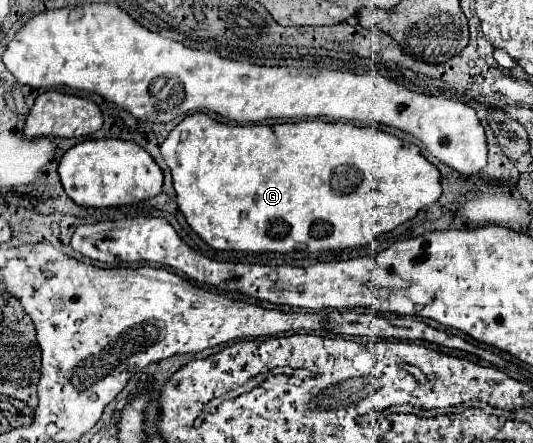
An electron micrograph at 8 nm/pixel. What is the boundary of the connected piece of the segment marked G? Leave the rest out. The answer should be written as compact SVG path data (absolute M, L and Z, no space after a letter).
M205 113L187 115L161 145L161 155L171 169L173 187L177 193L179 209L183 211L189 227L213 249L241 251L241 253L291 253L291 251L337 251L369 243L373 237L393 231L401 223L413 219L423 207L435 203L441 195L439 171L429 163L417 145L407 145L391 133L369 125L329 123L329 121L299 121L299 123L275 123L275 125L225 125L211 119Z

